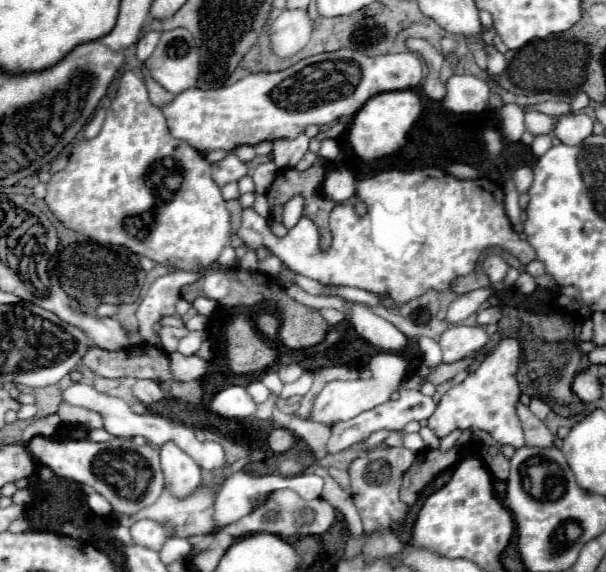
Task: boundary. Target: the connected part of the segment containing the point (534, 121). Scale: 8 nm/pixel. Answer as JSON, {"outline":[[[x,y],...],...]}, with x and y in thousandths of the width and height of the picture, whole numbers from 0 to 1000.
{"outline":[[[866,198],[866,222],[880,236],[906,236],[913,229],[913,208],[896,198]]]}

